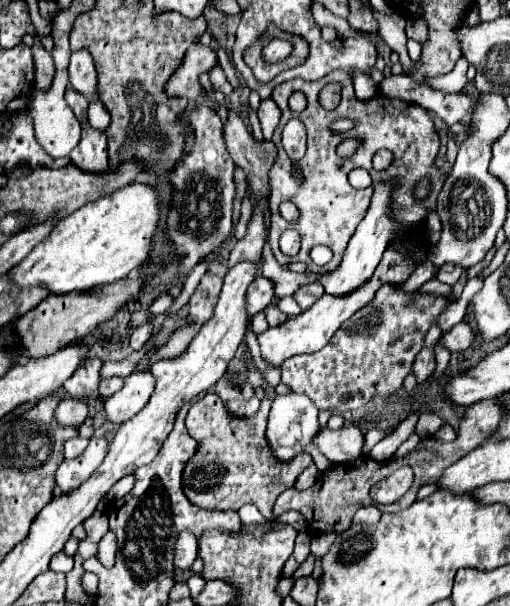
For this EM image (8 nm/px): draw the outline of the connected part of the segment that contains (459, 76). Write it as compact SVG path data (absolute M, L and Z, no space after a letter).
M461 57L451 72L446 75L426 78L426 83L432 88L445 93L460 93L468 82L466 73L469 64L464 57Z

